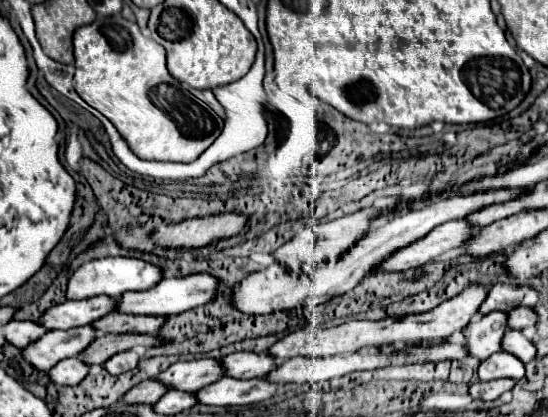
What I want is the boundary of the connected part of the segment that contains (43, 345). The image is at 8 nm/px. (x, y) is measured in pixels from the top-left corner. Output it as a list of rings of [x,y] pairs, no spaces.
[[[91,326],[69,328],[69,330],[49,330],[39,340],[31,342],[21,350],[25,362],[29,362],[39,372],[49,372],[59,360],[79,356],[85,346],[95,338]]]

